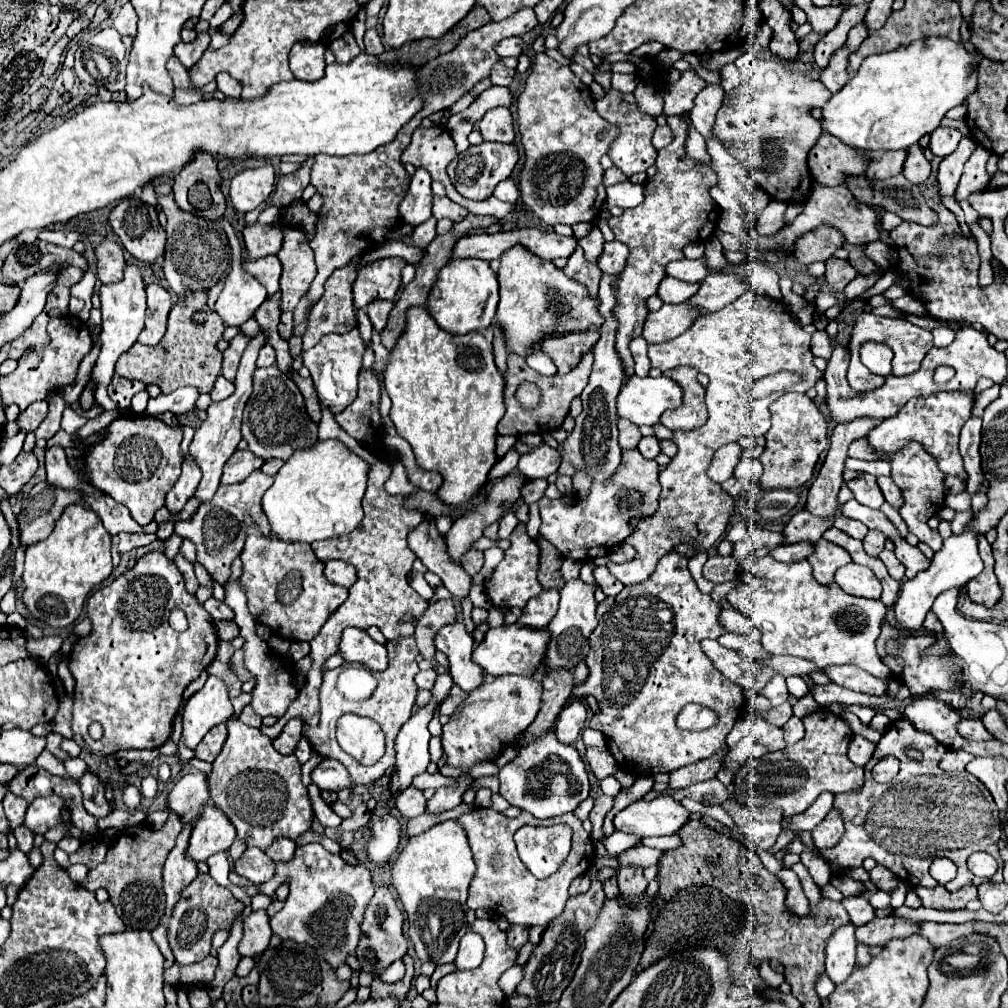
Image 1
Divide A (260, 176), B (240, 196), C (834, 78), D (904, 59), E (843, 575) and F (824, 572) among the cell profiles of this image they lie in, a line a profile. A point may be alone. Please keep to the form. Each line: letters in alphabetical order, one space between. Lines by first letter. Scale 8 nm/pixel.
A B
C
D
E
F

